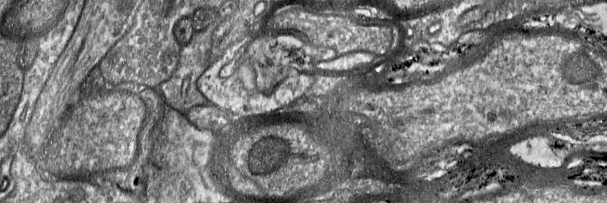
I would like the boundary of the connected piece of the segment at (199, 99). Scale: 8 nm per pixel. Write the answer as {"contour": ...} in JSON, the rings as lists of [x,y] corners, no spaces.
{"contour":[[[217,23],[195,31],[191,40],[180,49],[178,65],[173,75],[158,86],[165,104],[182,114],[192,107],[213,105],[198,89],[199,77],[211,64],[212,35]]]}

